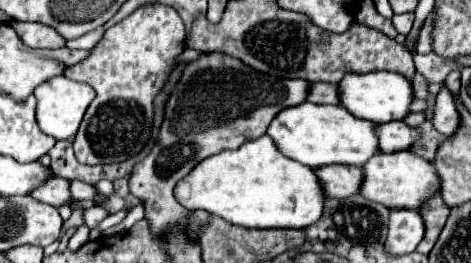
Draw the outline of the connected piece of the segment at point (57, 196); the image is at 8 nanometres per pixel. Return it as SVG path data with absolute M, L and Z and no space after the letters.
M52 177L52 179L48 179L42 187L34 189L30 195L32 195L34 199L38 199L38 201L42 201L42 203L48 203L48 205L54 205L54 207L60 207L60 205L72 201L70 181L68 181L68 179L62 179L62 177Z

